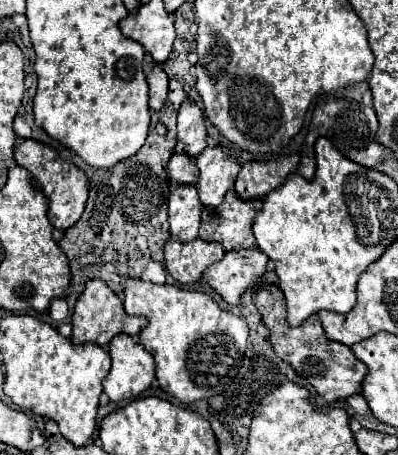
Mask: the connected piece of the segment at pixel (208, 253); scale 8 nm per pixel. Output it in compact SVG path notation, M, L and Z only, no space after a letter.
M169 238L165 244L165 266L167 272L179 284L195 284L201 280L203 270L213 262L219 262L225 256L223 246L205 242L201 238L193 242L179 242Z

